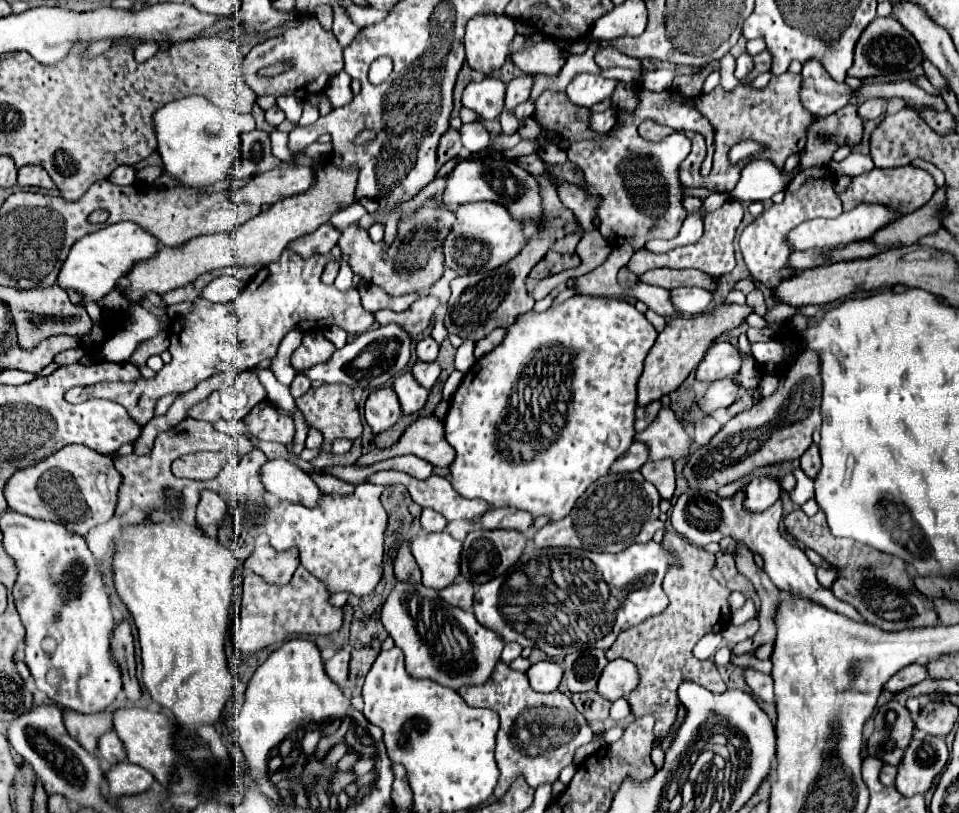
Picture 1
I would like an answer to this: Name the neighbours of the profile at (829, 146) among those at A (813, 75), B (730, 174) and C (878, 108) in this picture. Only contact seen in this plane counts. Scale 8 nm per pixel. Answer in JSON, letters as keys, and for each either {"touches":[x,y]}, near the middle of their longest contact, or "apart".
{"A":{"touches":[835,111]},"B":{"touches":[806,135]},"C":{"touches":[857,113]}}

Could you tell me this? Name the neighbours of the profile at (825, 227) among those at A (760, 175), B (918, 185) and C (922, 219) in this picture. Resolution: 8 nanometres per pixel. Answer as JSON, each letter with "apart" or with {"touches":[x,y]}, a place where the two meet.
{"A":"apart","B":{"touches":[869,203]},"C":{"touches":[882,227]}}

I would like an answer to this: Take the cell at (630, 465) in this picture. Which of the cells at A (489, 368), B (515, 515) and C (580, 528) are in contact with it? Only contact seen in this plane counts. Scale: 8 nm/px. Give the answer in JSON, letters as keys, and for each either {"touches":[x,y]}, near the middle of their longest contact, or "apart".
{"A":{"touches":[620,455]},"B":"apart","C":{"touches":[624,471]}}

